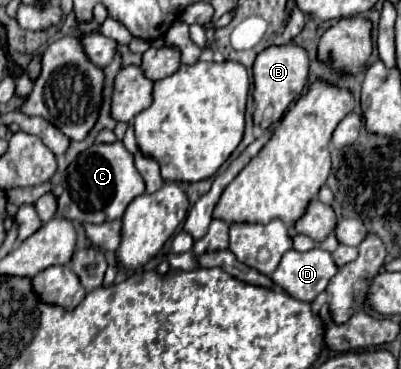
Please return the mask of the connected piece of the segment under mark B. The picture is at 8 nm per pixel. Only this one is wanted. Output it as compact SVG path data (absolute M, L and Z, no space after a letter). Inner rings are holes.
M284 44L270 46L256 56L254 62L254 124L262 130L276 124L288 106L304 92L308 84L308 54L302 46Z

